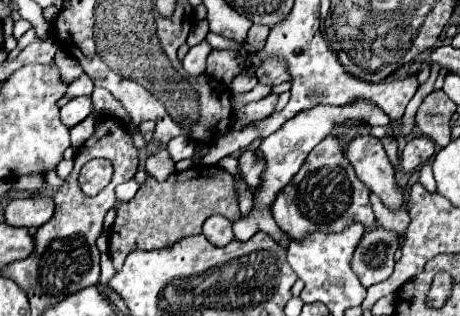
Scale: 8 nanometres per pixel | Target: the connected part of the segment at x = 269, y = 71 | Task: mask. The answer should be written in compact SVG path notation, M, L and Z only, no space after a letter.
M276 59L262 61L262 65L256 69L256 77L260 83L266 83L266 85L278 85L278 83L290 79L286 65L282 61L276 61Z

